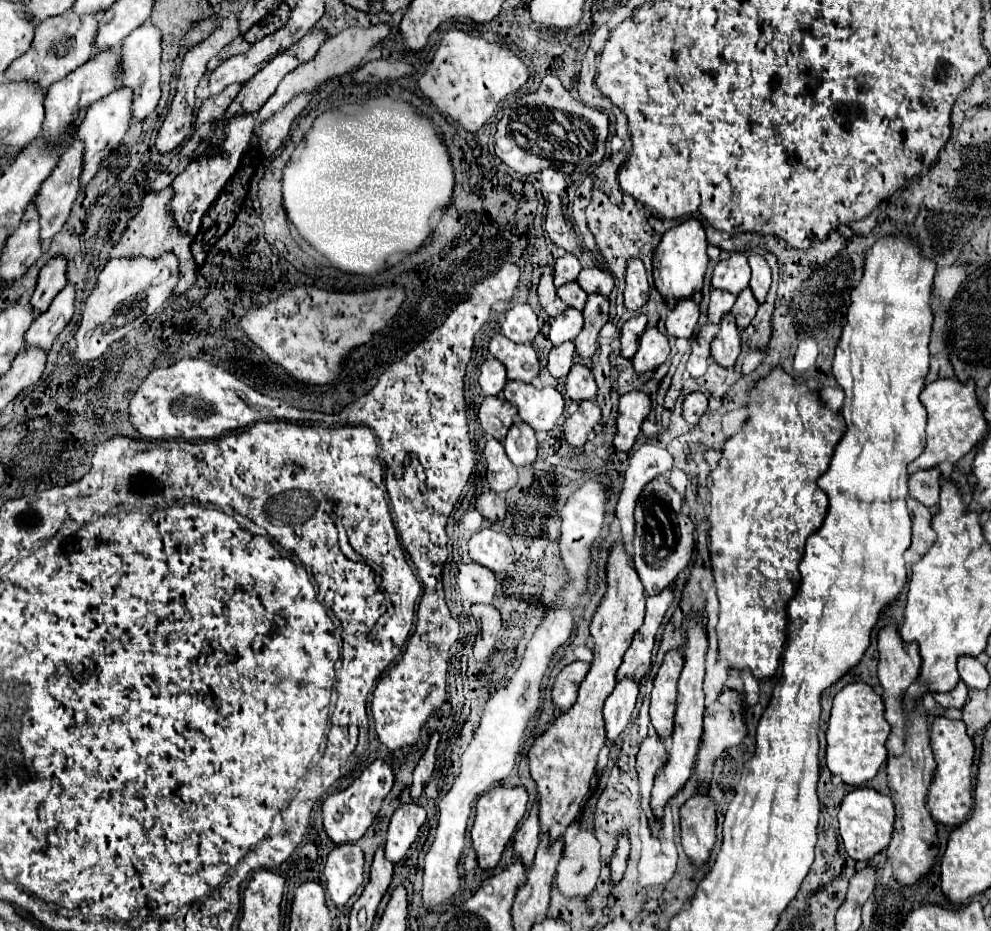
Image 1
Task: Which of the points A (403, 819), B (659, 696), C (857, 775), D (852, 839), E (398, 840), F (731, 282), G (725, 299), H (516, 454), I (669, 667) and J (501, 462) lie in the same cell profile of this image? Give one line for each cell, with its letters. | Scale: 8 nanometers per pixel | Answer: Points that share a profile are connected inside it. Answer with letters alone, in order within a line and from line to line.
A E
B I
C
D
F
G
H
J

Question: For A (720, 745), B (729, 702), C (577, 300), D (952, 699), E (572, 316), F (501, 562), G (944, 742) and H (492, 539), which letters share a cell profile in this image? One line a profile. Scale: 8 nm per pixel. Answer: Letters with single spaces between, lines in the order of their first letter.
A B
C
D
E
F H
G

